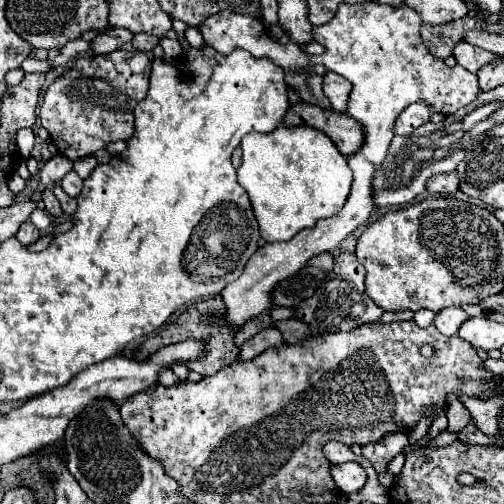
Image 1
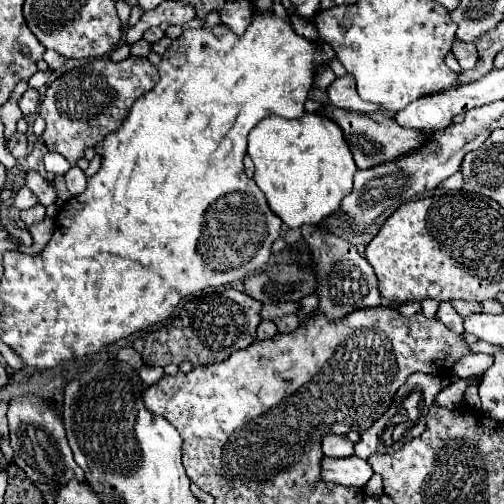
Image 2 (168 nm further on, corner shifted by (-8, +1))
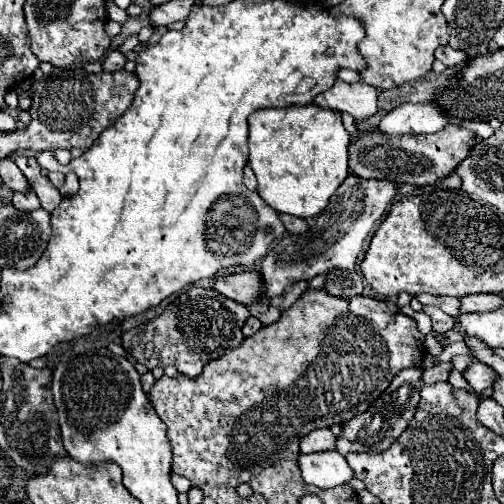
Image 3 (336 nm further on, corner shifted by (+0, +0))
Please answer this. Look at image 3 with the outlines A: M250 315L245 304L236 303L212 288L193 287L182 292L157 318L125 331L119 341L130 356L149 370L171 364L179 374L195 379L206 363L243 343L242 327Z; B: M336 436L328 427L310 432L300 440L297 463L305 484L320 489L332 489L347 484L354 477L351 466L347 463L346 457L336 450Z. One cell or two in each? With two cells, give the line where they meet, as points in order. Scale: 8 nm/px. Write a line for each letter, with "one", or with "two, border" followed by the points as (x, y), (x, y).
A: one
B: two, border (334, 449), (317, 451), (301, 453)

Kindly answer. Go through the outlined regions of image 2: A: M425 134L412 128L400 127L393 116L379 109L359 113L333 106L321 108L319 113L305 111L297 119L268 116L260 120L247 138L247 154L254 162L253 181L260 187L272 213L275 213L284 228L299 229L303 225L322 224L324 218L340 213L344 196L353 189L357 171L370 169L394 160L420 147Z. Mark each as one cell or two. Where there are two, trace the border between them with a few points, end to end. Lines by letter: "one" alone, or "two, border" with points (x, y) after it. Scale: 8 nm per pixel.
A: two, border (318, 113), (329, 117), (341, 129), (355, 165), (359, 169)

